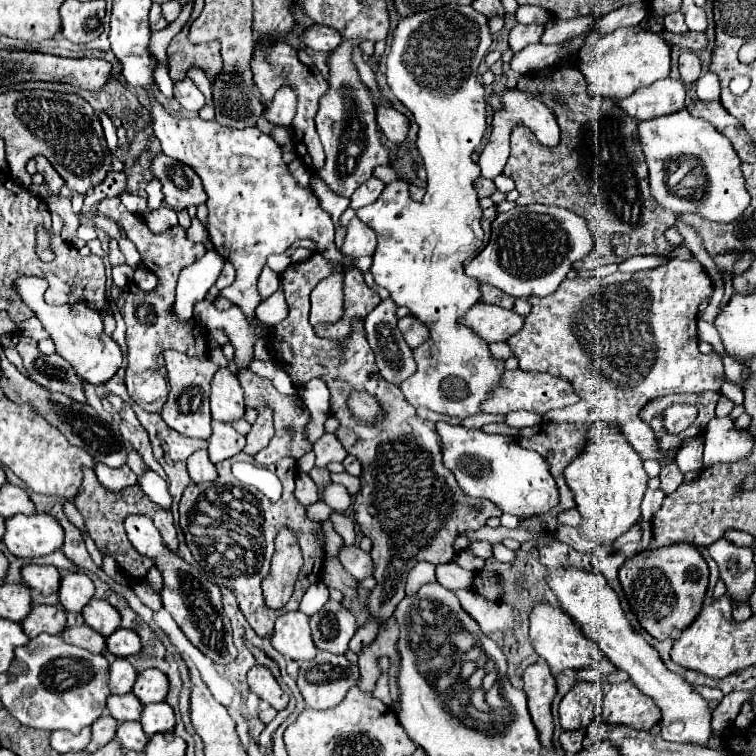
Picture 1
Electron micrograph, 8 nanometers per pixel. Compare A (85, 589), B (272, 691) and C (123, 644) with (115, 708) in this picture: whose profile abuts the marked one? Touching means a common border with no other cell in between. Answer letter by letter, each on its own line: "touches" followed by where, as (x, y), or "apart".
A: apart
B: apart
C: apart

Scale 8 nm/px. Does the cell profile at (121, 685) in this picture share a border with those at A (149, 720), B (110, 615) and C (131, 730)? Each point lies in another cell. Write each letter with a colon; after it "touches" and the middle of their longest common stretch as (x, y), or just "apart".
A: apart
B: apart
C: apart

